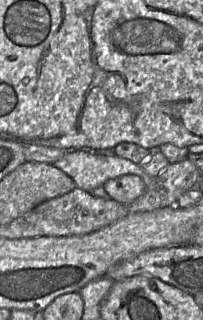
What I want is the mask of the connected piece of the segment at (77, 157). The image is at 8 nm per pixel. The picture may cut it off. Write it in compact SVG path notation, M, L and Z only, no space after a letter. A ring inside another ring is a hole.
M69 150L53 165L72 178L77 188L91 193L102 188L108 180L127 174L139 176L145 186L154 178L147 175L140 165L117 157L113 152Z

